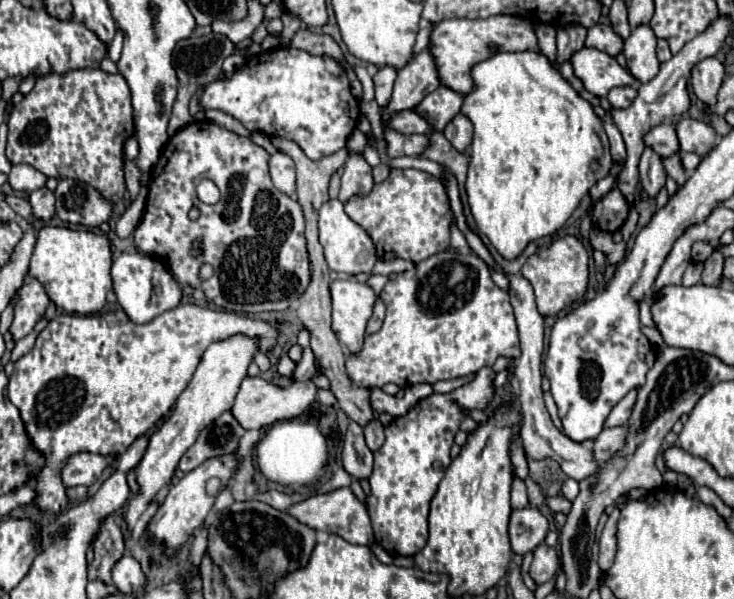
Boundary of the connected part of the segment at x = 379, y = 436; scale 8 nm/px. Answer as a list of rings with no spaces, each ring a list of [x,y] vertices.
[[[372,420],[366,428],[364,428],[364,434],[366,434],[366,444],[372,452],[378,452],[380,446],[384,444],[384,426],[378,422],[378,420]]]

